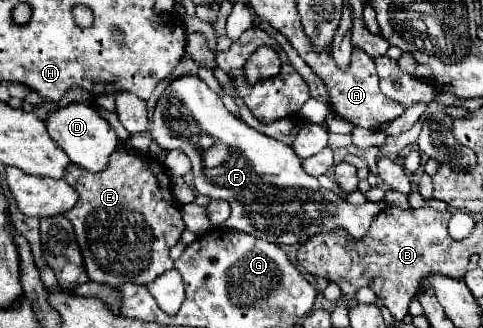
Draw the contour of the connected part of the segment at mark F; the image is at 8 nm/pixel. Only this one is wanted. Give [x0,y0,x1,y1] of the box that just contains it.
[151,76,379,246]

